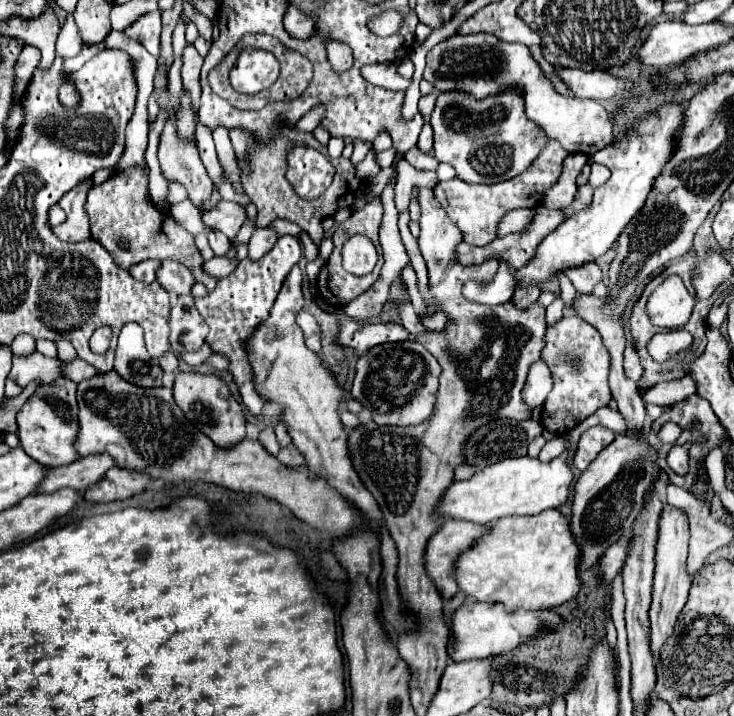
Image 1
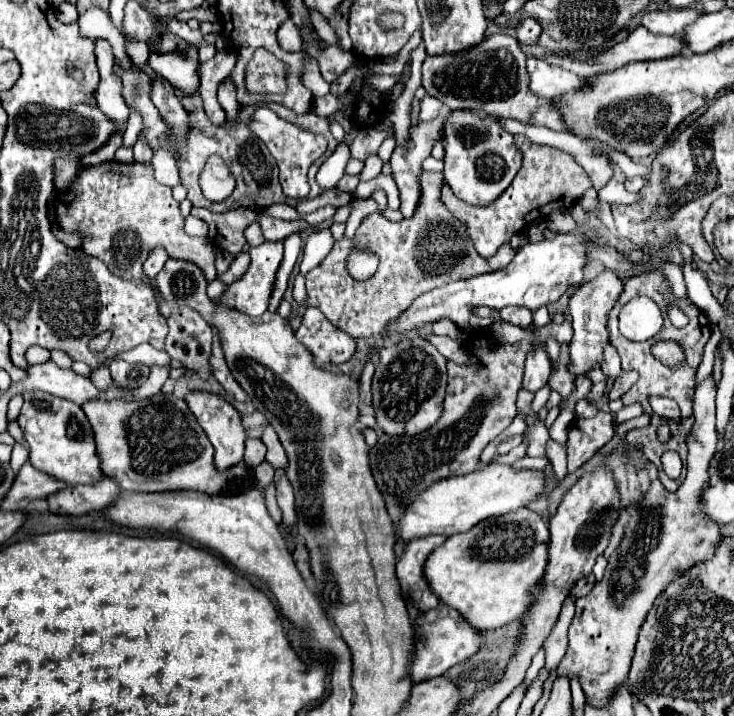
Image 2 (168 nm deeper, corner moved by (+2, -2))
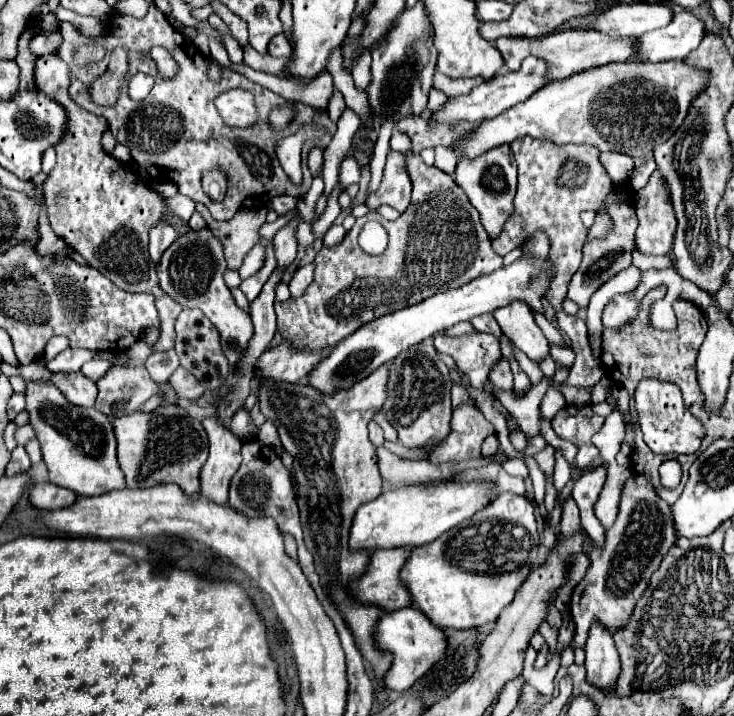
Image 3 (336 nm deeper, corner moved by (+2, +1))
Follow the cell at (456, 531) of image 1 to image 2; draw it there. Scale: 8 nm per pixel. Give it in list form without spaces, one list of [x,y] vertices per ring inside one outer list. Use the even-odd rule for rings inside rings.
[[[429,535],[421,539],[413,539],[405,545],[405,551],[397,559],[395,573],[401,585],[401,595],[409,599],[409,603],[419,611],[429,611],[439,605],[439,599],[429,591],[429,585],[423,577],[423,563],[433,551],[433,547],[441,545],[445,535]]]

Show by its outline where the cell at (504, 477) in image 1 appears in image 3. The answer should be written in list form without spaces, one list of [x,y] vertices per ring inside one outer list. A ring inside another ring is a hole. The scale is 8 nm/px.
[[[449,480],[437,486],[407,486],[397,490],[385,490],[377,500],[367,502],[355,514],[349,548],[351,550],[375,550],[397,546],[421,546],[433,542],[443,532],[455,528],[463,520],[473,518],[479,510],[487,508],[499,496],[499,488],[493,480]]]

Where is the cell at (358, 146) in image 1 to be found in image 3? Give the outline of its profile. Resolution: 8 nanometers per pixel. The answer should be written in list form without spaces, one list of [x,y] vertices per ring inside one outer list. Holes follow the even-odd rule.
[[[345,158],[343,164],[341,164],[341,170],[339,170],[339,182],[343,186],[349,186],[353,182],[359,182],[359,176],[361,176],[361,168],[357,164],[355,158]]]

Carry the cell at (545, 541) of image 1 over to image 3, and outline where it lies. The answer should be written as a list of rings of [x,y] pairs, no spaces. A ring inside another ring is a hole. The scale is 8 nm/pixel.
[[[505,492],[489,504],[489,508],[473,516],[473,520],[465,520],[465,524],[459,524],[453,532],[445,532],[445,536],[439,536],[433,544],[415,548],[401,570],[401,578],[413,594],[413,606],[421,608],[421,612],[425,612],[439,628],[479,628],[485,624],[495,624],[501,610],[513,602],[517,588],[531,572],[531,558],[537,552],[537,546],[539,532],[533,504],[525,496]]]

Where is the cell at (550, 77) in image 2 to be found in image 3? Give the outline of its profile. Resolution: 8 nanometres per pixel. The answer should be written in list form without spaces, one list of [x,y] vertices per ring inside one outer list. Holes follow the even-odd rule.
[[[529,56],[521,64],[521,68],[517,72],[503,72],[501,76],[493,78],[491,82],[485,82],[485,84],[477,86],[471,94],[457,96],[457,98],[449,100],[439,112],[433,112],[433,118],[435,120],[443,120],[443,122],[493,118],[493,116],[499,116],[501,112],[505,112],[507,108],[511,108],[511,106],[515,106],[519,102],[525,102],[529,96],[533,96],[545,84],[549,84],[549,78],[547,78],[547,62],[545,60],[539,60],[535,56]]]

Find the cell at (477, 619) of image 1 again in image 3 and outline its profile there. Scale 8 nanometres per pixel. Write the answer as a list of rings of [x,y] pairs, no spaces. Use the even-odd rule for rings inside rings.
[[[411,606],[395,612],[387,612],[385,618],[381,618],[377,624],[375,640],[383,652],[393,654],[393,664],[385,674],[383,682],[389,690],[395,692],[403,692],[411,688],[423,674],[429,672],[429,668],[433,668],[445,658],[449,646],[445,632],[439,626],[435,626],[419,608],[411,608]]]

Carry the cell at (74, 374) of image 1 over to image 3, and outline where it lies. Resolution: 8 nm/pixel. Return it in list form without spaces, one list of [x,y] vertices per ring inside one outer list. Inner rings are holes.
[[[175,350],[153,353],[145,362],[151,379],[157,384],[167,382],[167,378],[177,370],[177,366],[179,366],[179,360],[177,360]]]

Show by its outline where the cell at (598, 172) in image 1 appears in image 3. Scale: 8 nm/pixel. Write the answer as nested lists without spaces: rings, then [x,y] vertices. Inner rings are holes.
[[[653,172],[649,184],[635,194],[635,212],[639,226],[635,242],[641,252],[667,254],[673,244],[673,232],[677,226],[665,180],[659,172]]]

